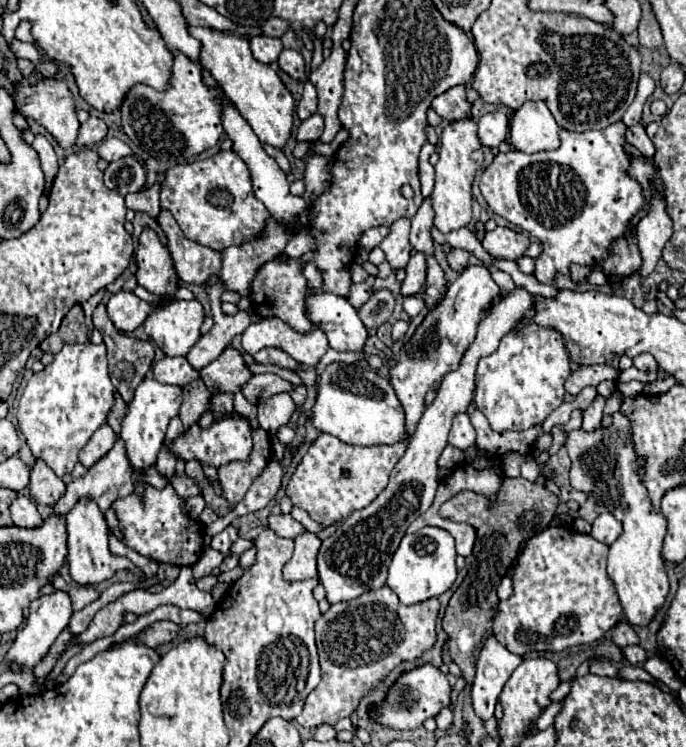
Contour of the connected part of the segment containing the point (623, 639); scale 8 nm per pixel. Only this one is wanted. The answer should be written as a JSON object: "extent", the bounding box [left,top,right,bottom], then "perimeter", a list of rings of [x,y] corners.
{"extent":[612,621,638,649],"perimeter":[[[622,621],[622,623],[618,623],[618,625],[612,629],[612,641],[614,641],[620,649],[624,649],[624,647],[628,647],[628,645],[636,645],[636,643],[638,643],[638,635],[634,633],[634,629],[632,629],[626,621]]]}

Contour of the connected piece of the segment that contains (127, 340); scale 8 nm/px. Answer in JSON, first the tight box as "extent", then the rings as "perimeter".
{"extent":[94,303,154,403],"perimeter":[[[100,303],[96,309],[94,309],[94,327],[102,333],[104,337],[104,343],[108,347],[108,369],[110,369],[110,379],[112,379],[112,385],[116,387],[116,391],[122,395],[124,403],[130,403],[132,401],[132,391],[136,391],[136,387],[142,383],[146,371],[150,369],[152,365],[152,359],[154,359],[154,347],[150,341],[142,341],[142,339],[136,339],[136,337],[128,337],[128,335],[120,335],[114,327],[114,323],[108,319],[106,315],[106,305]]]}

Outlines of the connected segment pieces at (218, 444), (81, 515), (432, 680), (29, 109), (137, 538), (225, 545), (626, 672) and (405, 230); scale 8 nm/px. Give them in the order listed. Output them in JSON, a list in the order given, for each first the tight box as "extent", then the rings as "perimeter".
[{"extent":[170,415,252,469],"perimeter":[[[224,415],[220,419],[214,419],[214,423],[206,429],[202,429],[198,423],[194,423],[190,429],[186,429],[176,441],[170,443],[170,453],[176,459],[184,461],[200,461],[202,465],[220,469],[224,463],[232,461],[244,461],[252,453],[252,427],[250,421],[242,415]]]},{"extent":[66,499,146,585],"perimeter":[[[90,499],[78,501],[76,507],[66,515],[66,527],[68,527],[68,571],[70,571],[70,577],[78,585],[98,585],[98,583],[114,577],[114,573],[120,569],[128,569],[136,577],[146,579],[143,572],[129,559],[110,553],[108,525],[94,501],[90,501]]]},{"extent":[370,663,450,729],"perimeter":[[[426,663],[424,667],[418,667],[406,675],[402,675],[394,687],[388,693],[388,699],[378,707],[378,711],[370,717],[372,721],[378,721],[380,725],[388,725],[392,729],[414,729],[422,725],[426,719],[436,717],[444,707],[450,707],[450,683],[446,675]]]},{"extent":[20,79,80,149],"perimeter":[[[22,79],[20,87],[22,87],[20,99],[24,103],[22,105],[22,115],[32,117],[34,121],[38,119],[62,149],[74,147],[76,137],[78,137],[78,129],[80,129],[80,121],[76,119],[74,101],[72,101],[72,95],[70,95],[68,87],[60,81],[50,81],[50,79],[42,79],[38,83],[32,83],[32,79]]]},{"extent":[112,485,202,567],"perimeter":[[[146,485],[144,503],[132,493],[124,499],[116,499],[112,507],[118,513],[124,543],[140,555],[150,557],[158,563],[174,563],[178,567],[190,567],[200,559],[202,527],[182,511],[182,499],[170,485],[166,485],[162,491]]]},{"extent":[212,527,238,551],"perimeter":[[[226,527],[222,533],[214,535],[212,537],[212,549],[218,549],[218,551],[228,551],[230,545],[238,539],[238,529],[236,527]]]},{"extent":[620,665,656,685],"perimeter":[[[624,665],[624,667],[620,667],[620,677],[628,679],[628,681],[646,681],[646,683],[656,685],[656,681],[654,681],[642,667],[634,667],[634,665]]]},{"extent":[380,217,412,271],"perimeter":[[[402,217],[390,227],[390,235],[380,243],[380,249],[384,249],[386,261],[394,271],[406,269],[408,265],[408,259],[412,253],[408,235],[410,235],[410,219]]]}]

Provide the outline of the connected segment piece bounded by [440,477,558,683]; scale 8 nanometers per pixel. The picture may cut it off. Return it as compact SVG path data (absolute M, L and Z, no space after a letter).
M504 477L496 499L488 499L486 495L478 495L472 491L462 491L440 507L442 517L468 523L476 529L476 543L468 575L454 591L442 619L442 627L450 635L450 657L462 669L462 675L468 683L472 683L474 679L478 653L484 641L492 635L492 617L498 605L496 587L518 557L522 543L526 543L532 535L538 535L550 525L556 507L558 497L552 491L548 491L540 483L532 483L522 477Z

